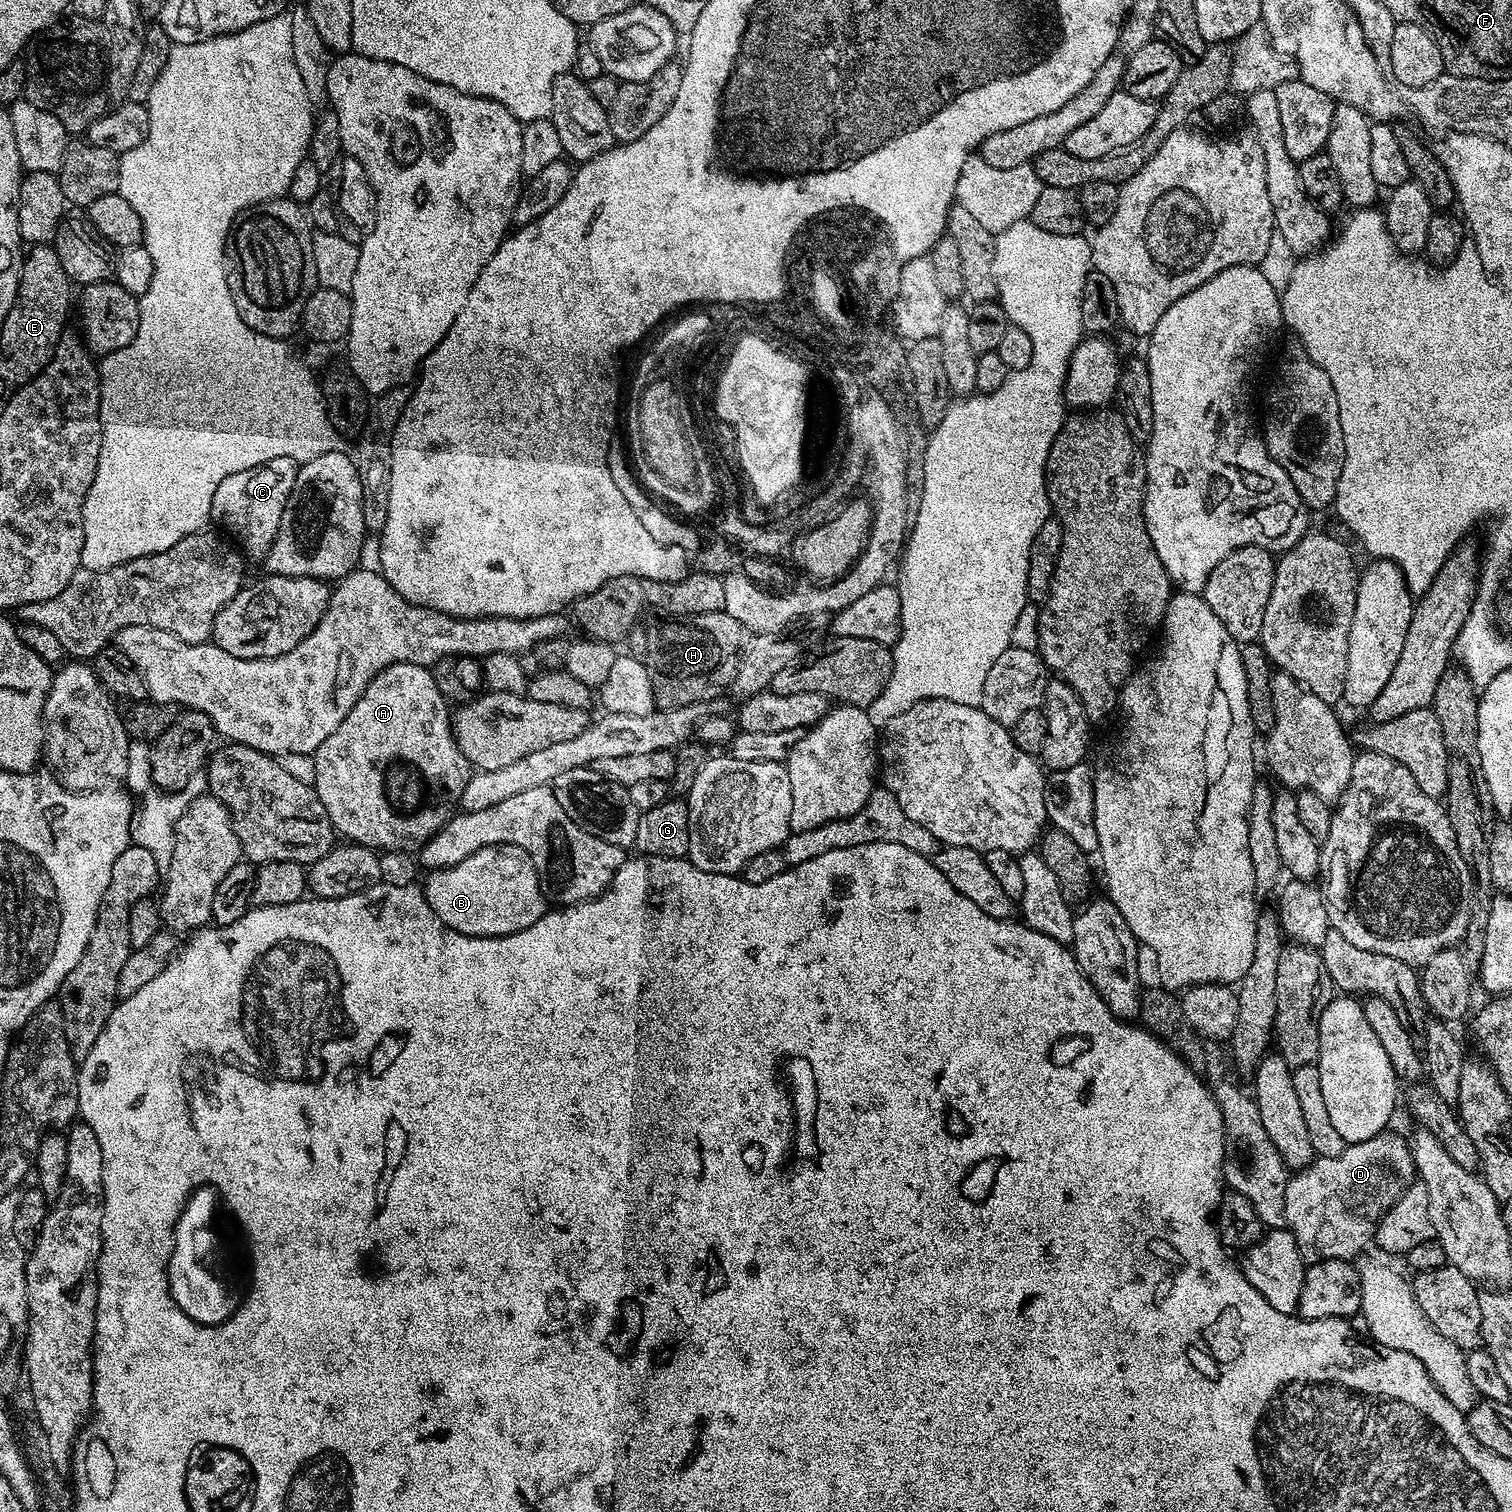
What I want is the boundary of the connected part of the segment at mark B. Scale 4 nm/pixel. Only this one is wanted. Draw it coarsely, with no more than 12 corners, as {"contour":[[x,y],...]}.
{"contour":[[491,844],[429,871],[458,934],[509,936],[546,911],[530,858]]}

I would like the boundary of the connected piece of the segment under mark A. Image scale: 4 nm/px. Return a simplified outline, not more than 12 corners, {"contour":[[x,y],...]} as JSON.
{"contour":[[431,667],[383,668],[314,753],[345,841],[419,850],[470,775]]}

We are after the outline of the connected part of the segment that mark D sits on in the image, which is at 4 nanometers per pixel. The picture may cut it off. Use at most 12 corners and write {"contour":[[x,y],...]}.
{"contour":[[1392,1130],[1286,1182],[1305,1261],[1359,1257],[1413,1183]]}

